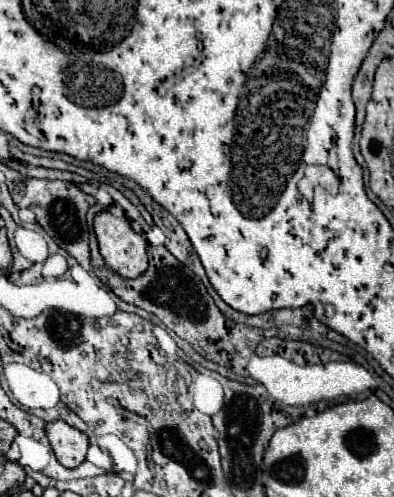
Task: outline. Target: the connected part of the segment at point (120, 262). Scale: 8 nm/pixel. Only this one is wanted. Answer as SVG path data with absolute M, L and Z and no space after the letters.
M101 211L101 213L95 215L93 229L95 229L95 235L97 235L99 251L105 259L105 263L115 273L123 275L125 279L135 279L147 269L147 241L145 241L145 237L141 237L139 233L133 231L127 217L115 217L109 211Z

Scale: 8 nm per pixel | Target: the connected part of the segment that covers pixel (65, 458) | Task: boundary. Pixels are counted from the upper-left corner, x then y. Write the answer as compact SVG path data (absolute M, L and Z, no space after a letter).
M55 421L47 425L47 437L57 461L63 467L73 469L85 461L89 449L89 439L85 433L69 427L65 421Z

